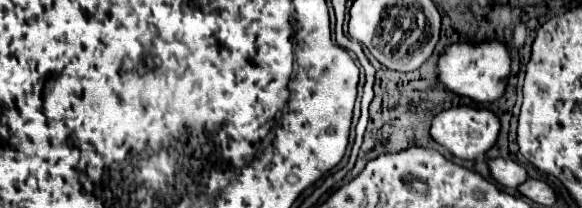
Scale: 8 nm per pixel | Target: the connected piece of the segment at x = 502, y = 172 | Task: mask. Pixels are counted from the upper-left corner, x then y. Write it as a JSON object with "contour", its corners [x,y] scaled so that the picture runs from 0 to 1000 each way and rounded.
{"contour":[[[842,764],[838,793],[842,793],[845,851],[873,909],[890,909],[893,880],[900,880],[907,861],[904,813],[880,764]]]}

